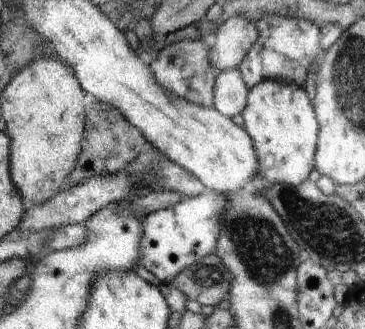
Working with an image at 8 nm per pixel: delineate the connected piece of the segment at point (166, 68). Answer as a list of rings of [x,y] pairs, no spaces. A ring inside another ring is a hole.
[[[201,38],[175,41],[161,49],[157,59],[148,60],[153,77],[159,83],[159,87],[163,87],[165,91],[169,91],[181,99],[187,99],[191,103],[213,108],[213,87],[218,71],[211,67],[209,59],[207,59],[210,41],[206,38],[204,41],[201,41]]]

